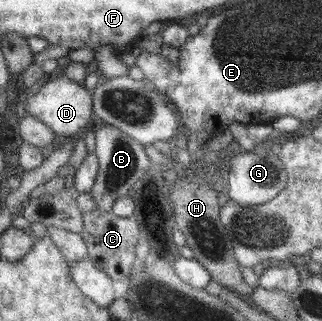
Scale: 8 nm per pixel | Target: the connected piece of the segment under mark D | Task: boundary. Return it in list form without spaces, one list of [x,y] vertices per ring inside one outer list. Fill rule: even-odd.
[[[52,75],[33,96],[27,97],[24,108],[25,113],[43,121],[59,140],[81,137],[90,125],[92,93],[64,75],[60,77]]]

